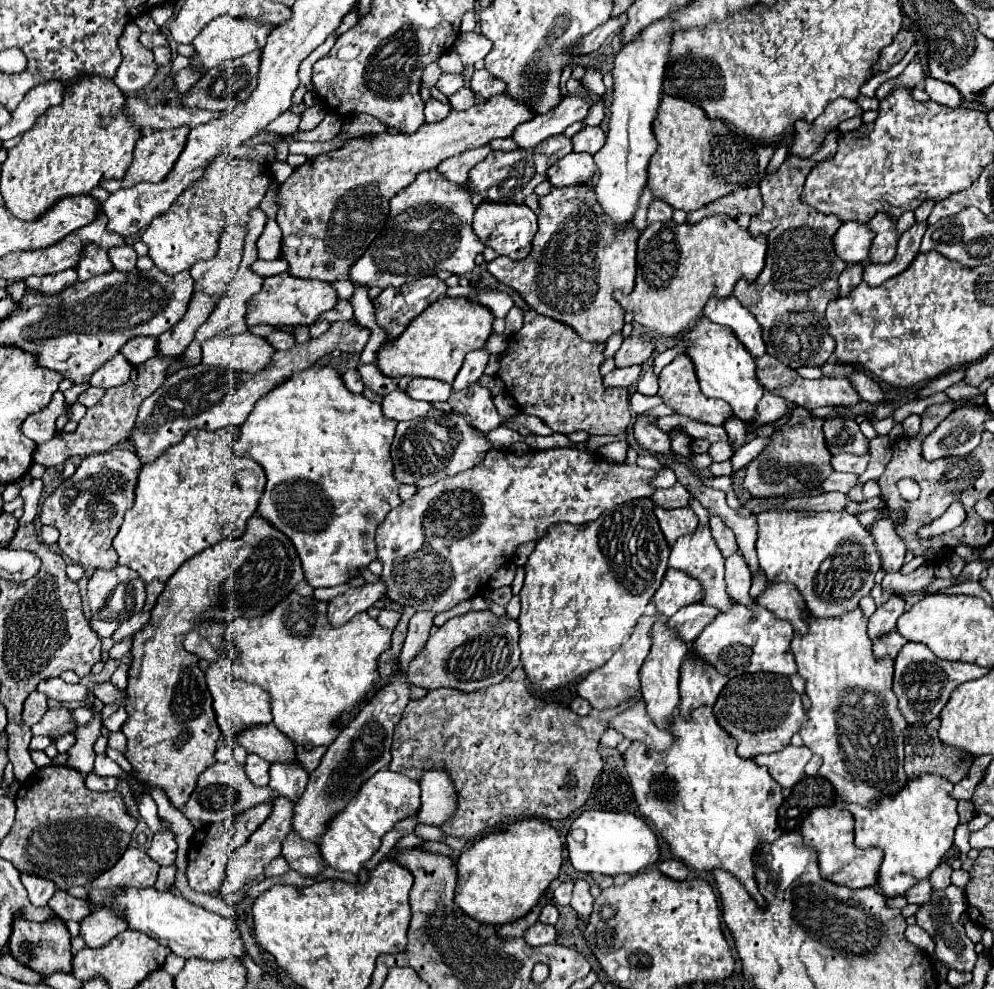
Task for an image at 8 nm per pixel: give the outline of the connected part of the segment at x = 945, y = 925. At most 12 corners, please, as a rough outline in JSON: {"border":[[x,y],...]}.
{"border":[[954,884],[932,890],[916,924],[936,938],[946,968],[972,972],[978,954],[958,922],[966,894]]}

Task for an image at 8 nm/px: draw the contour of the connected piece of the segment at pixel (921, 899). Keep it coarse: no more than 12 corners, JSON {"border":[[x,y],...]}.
{"border":[[929,880],[917,882],[908,892],[908,904],[922,905],[929,901]]}

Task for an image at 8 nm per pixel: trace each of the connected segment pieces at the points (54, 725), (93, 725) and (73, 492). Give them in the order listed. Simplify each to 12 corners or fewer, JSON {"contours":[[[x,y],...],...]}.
{"contours":[[[50,708],[31,727],[34,736],[58,738],[72,732],[72,714]],[[94,698],[94,718],[74,732],[68,750],[68,768],[88,774],[96,758],[98,712],[104,704]],[[92,454],[44,500],[40,522],[86,570],[118,566],[112,540],[142,462]]]}

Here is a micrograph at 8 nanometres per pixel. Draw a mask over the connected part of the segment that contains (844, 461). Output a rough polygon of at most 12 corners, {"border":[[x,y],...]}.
{"border":[[838,454],[832,458],[836,472],[862,474],[870,454]]}

